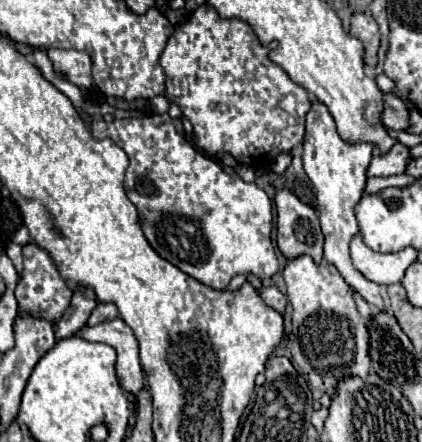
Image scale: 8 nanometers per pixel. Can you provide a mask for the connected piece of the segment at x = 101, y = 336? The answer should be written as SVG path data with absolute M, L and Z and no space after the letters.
M114 318L96 326L84 324L78 330L78 336L88 342L102 342L112 346L118 354L116 374L120 378L122 388L138 394L144 384L144 372L138 360L138 342L122 318Z

